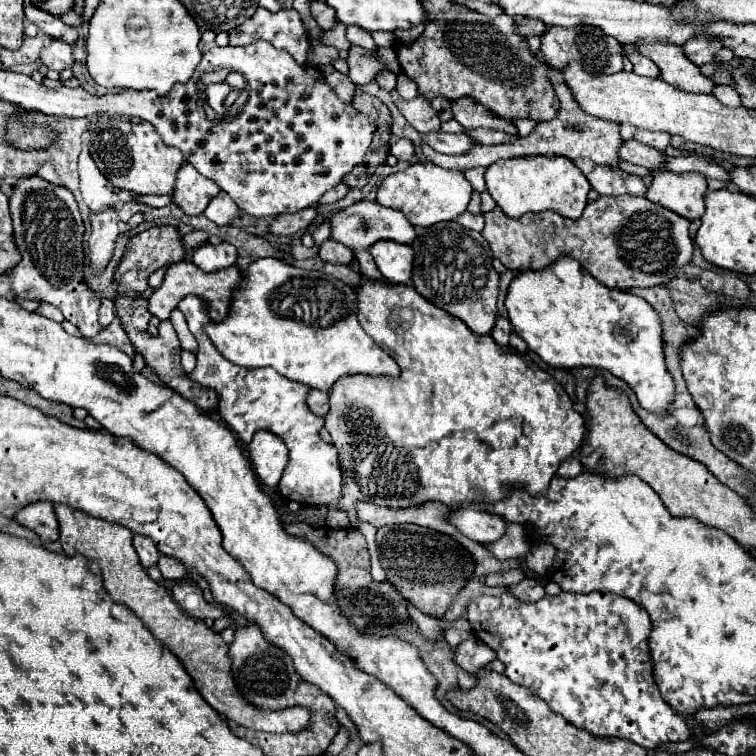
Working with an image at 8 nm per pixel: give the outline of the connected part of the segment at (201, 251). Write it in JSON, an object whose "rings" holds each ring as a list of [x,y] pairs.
{"rings":[[[206,242],[200,248],[194,250],[192,260],[198,268],[202,268],[204,272],[214,272],[214,270],[222,270],[228,266],[234,266],[238,260],[238,252],[232,244],[228,242]]]}

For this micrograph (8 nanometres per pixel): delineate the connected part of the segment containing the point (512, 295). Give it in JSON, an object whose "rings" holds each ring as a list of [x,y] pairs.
{"rings":[[[562,256],[546,270],[518,272],[508,286],[504,306],[508,310],[508,320],[514,332],[546,364],[554,368],[580,368],[580,366],[604,368],[614,376],[618,376],[620,380],[624,380],[634,390],[638,402],[646,410],[656,414],[664,414],[670,402],[674,400],[674,382],[664,364],[662,338],[660,338],[662,322],[658,318],[658,312],[640,296],[602,286],[592,274],[582,270],[580,262],[574,262],[574,258]]]}

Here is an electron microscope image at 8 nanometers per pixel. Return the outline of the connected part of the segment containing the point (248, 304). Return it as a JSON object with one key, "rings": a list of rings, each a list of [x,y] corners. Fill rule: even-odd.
{"rings":[[[260,258],[260,260],[252,262],[246,270],[242,270],[242,280],[240,280],[240,284],[234,288],[232,296],[234,296],[234,298],[232,298],[230,312],[228,312],[226,320],[222,320],[222,322],[208,322],[208,324],[204,326],[204,332],[210,336],[212,344],[218,348],[218,352],[220,352],[224,358],[228,358],[230,362],[238,364],[238,366],[244,366],[244,368],[270,366],[270,368],[274,368],[278,374],[282,374],[284,378],[294,380],[294,382],[304,382],[306,386],[316,388],[316,390],[322,390],[322,392],[328,392],[328,390],[334,386],[334,382],[336,382],[340,376],[344,376],[344,374],[398,376],[398,372],[400,372],[400,368],[398,368],[398,364],[394,362],[394,358],[392,358],[388,352],[384,352],[384,350],[362,330],[360,322],[356,320],[356,292],[354,292],[354,288],[348,286],[348,284],[344,284],[342,280],[338,280],[338,278],[334,278],[334,276],[328,276],[328,286],[322,286],[322,280],[320,280],[320,276],[318,276],[316,272],[308,272],[308,270],[290,266],[290,264],[286,264],[286,262],[278,260],[278,258]]]}

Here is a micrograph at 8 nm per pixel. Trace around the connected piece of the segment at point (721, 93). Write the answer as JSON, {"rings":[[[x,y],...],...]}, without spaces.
{"rings":[[[716,85],[712,94],[724,105],[730,107],[742,106],[740,95],[728,85]]]}

